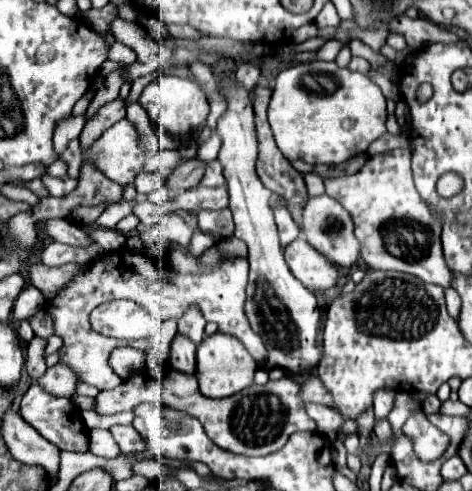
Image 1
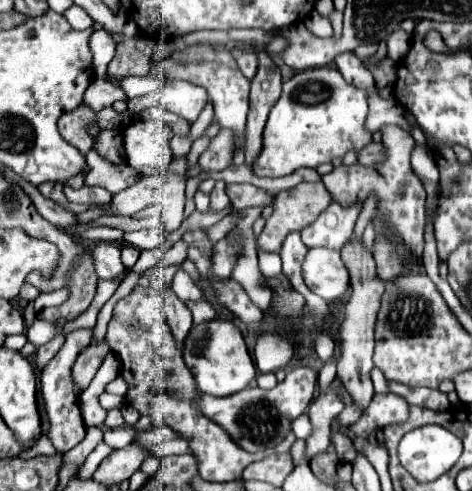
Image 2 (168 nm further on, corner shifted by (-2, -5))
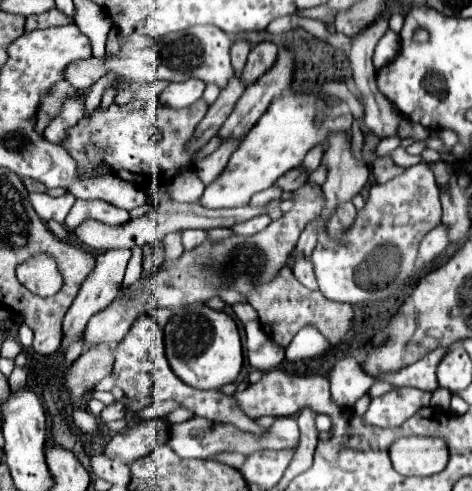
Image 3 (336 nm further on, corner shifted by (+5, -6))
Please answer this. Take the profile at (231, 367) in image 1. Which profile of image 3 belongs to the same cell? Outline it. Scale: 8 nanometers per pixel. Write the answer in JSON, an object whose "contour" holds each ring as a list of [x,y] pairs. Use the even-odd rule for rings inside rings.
{"contour":[[[190,304],[178,310],[190,310],[190,314],[182,318],[176,314],[164,326],[164,346],[172,372],[176,372],[176,376],[180,376],[180,380],[184,380],[188,386],[202,390],[218,390],[224,384],[234,382],[242,368],[242,344],[232,316],[204,304]]]}

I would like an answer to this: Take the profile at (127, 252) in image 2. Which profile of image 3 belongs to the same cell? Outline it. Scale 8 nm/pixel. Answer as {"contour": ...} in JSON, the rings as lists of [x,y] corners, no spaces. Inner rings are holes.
{"contour":[[[108,250],[108,252],[102,252],[96,256],[96,266],[92,270],[92,274],[84,280],[84,284],[80,286],[80,292],[76,296],[76,300],[72,302],[72,306],[68,308],[66,316],[64,316],[64,324],[62,324],[62,330],[64,330],[64,340],[62,340],[62,346],[60,346],[60,352],[64,354],[66,346],[70,344],[68,340],[76,340],[76,336],[84,334],[84,328],[88,324],[88,320],[104,310],[118,294],[118,286],[122,284],[122,278],[124,278],[124,270],[126,270],[126,264],[130,260],[130,250]]]}

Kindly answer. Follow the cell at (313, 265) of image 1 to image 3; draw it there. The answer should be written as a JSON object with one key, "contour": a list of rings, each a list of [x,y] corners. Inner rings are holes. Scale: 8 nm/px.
{"contour":[[[416,164],[402,176],[396,176],[384,184],[372,184],[368,188],[368,200],[364,208],[358,210],[356,224],[352,224],[352,228],[346,228],[340,240],[330,238],[326,232],[318,234],[312,262],[320,292],[330,300],[348,304],[380,302],[390,298],[414,274],[420,240],[436,226],[440,226],[440,188],[436,186],[434,174],[426,164]]]}

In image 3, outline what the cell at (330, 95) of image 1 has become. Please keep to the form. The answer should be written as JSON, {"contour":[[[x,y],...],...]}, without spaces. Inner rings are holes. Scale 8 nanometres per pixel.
{"contour":[[[294,94],[294,96],[280,96],[276,98],[266,114],[256,122],[256,126],[244,136],[238,150],[230,156],[224,172],[204,188],[204,196],[200,196],[198,204],[204,208],[234,208],[234,206],[246,206],[250,198],[274,186],[274,182],[288,170],[302,164],[306,152],[320,144],[328,142],[330,132],[334,130],[348,130],[352,126],[352,114],[340,114],[332,120],[328,114],[326,104],[314,96],[314,94]],[[316,112],[324,112],[324,126],[316,128],[314,118]]]}

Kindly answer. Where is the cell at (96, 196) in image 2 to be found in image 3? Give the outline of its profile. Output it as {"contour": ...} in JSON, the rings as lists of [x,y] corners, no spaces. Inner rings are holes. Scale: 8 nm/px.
{"contour":[[[76,200],[70,214],[66,216],[64,226],[68,232],[74,232],[86,220],[98,220],[110,226],[122,226],[130,220],[130,212],[100,200]]]}

